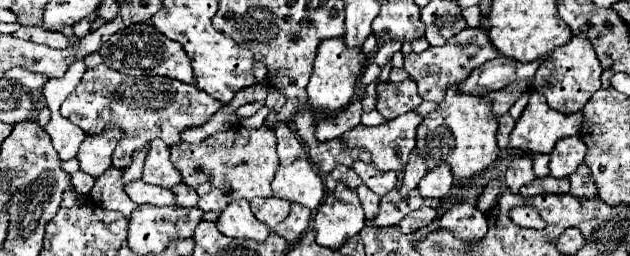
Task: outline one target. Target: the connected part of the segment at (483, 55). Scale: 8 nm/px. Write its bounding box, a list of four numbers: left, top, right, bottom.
[404,28,498,102]

